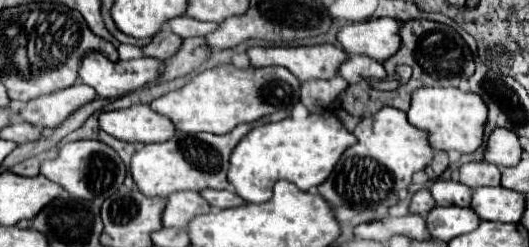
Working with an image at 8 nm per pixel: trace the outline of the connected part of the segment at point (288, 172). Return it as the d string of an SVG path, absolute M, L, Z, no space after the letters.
M329 111L307 115L305 119L287 117L283 121L251 129L237 143L229 159L227 179L233 191L247 203L267 201L271 197L273 183L279 179L291 181L301 191L307 191L313 185L321 185L329 177L341 153L355 141L355 135L349 133Z

